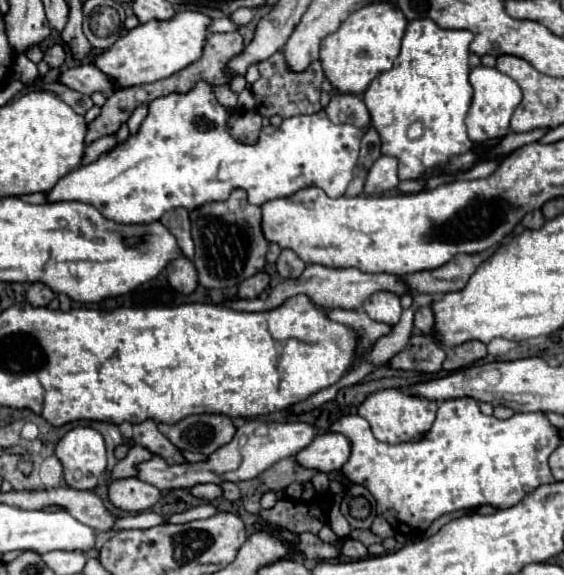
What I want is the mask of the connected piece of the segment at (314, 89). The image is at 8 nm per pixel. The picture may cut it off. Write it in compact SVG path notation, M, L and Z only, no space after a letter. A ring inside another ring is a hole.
M277 51L267 61L261 61L257 67L259 67L261 79L257 83L253 83L251 89L253 89L255 101L257 101L257 111L263 117L281 115L283 119L287 119L287 117L295 117L295 115L303 115L303 113L317 113L321 109L319 95L321 95L321 83L325 79L325 75L323 75L319 61L311 63L311 67L301 73L293 73L287 69L283 53Z

